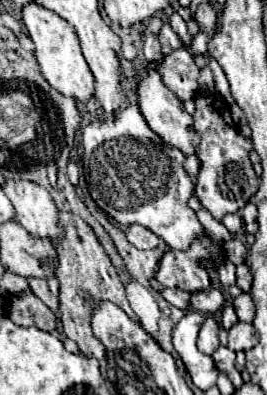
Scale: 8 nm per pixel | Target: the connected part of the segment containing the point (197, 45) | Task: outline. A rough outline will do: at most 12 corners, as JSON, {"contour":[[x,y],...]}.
{"contour":[[203,32],[189,46],[193,58],[207,54],[209,36]]}

